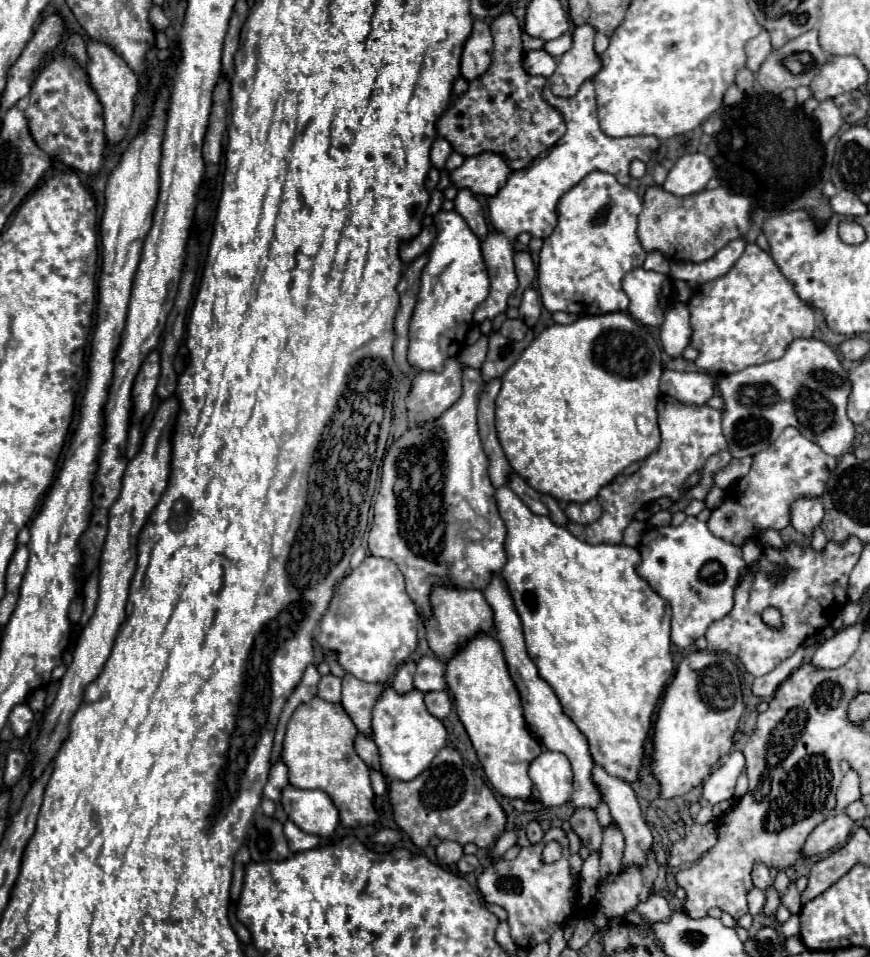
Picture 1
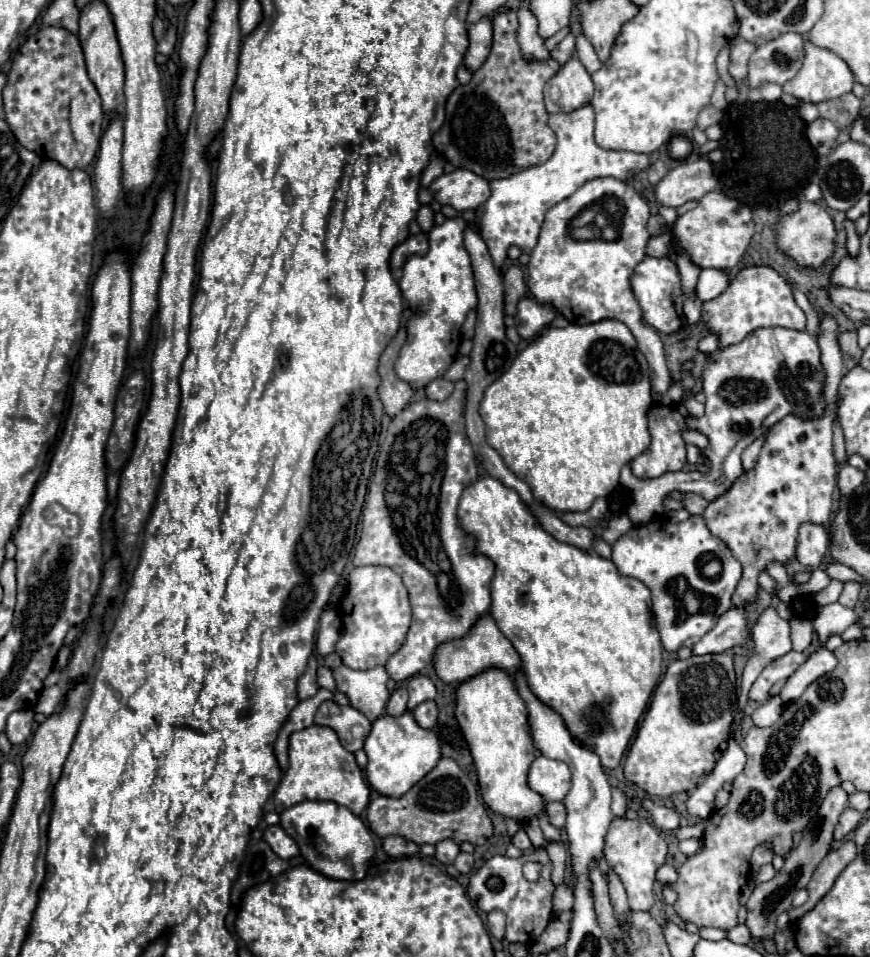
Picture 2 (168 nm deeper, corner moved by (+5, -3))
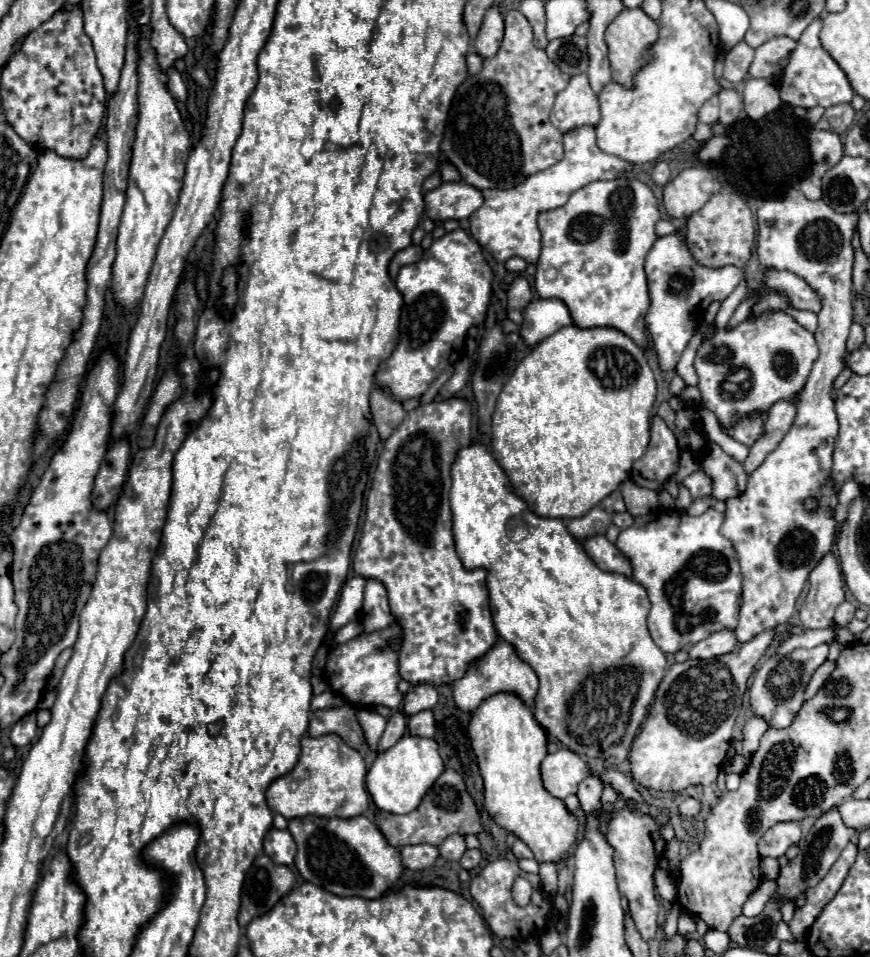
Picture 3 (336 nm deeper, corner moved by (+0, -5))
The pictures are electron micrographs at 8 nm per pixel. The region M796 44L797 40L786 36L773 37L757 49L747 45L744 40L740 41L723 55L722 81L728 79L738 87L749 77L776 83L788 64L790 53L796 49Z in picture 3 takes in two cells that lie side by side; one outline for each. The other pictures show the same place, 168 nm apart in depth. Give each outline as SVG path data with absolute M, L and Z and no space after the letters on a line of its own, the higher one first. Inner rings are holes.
M773 37L755 49L754 60L749 67L748 76L768 79L777 82L785 65L788 64L790 53L796 49L797 40L791 37Z
M740 41L732 49L727 50L723 57L723 78L722 81L730 81L740 87L748 76L748 70L754 60L755 49Z

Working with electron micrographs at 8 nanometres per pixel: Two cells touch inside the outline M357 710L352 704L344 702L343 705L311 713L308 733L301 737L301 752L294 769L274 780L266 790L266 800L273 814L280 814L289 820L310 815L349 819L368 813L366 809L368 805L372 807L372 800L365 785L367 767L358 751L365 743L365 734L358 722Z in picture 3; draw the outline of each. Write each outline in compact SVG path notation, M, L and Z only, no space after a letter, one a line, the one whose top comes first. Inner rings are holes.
M352 704L320 709L311 713L308 734L312 737L321 737L327 733L340 736L345 744L354 750L359 750L365 743L365 734L358 722L357 710Z
M307 733L301 737L301 752L294 769L268 786L268 806L273 814L280 814L287 820L310 815L349 819L366 814L368 805L372 807L372 800L365 785L367 767L364 761L358 750L334 733L321 737Z

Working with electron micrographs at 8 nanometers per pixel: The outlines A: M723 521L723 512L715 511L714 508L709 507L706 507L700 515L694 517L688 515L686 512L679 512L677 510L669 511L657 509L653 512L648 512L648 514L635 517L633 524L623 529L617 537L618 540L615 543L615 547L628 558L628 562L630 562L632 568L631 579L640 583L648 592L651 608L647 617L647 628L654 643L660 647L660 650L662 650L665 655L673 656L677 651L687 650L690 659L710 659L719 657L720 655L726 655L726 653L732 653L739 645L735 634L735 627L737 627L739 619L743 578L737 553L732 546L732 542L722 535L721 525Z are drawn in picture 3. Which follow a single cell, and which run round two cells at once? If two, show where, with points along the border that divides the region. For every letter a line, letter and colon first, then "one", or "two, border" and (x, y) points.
A: two, border (734, 630), (726, 627), (716, 630), (693, 644), (687, 650)

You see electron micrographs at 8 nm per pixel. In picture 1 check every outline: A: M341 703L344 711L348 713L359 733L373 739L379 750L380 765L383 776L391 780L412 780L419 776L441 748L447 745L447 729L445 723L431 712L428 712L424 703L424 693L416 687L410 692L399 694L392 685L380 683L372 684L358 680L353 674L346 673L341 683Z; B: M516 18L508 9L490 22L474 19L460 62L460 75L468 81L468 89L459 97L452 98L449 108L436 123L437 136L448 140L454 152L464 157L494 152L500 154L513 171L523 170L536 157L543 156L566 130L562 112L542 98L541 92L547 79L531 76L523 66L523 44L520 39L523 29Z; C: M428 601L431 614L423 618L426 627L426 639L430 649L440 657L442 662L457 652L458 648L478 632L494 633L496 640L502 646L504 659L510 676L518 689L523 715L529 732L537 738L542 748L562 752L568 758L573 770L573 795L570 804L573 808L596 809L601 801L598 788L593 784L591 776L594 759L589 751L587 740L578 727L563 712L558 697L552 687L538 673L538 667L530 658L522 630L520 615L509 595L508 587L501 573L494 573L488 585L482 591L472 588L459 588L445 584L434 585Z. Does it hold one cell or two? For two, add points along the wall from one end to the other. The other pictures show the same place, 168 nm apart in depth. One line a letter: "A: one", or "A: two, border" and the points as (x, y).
A: two, border (384, 685), (371, 707), (370, 725), (373, 738)
B: two, border (489, 22), (492, 39), (491, 60), (488, 67), (468, 83)
C: two, border (482, 591), (481, 593), (491, 610), (492, 630), (494, 632)

